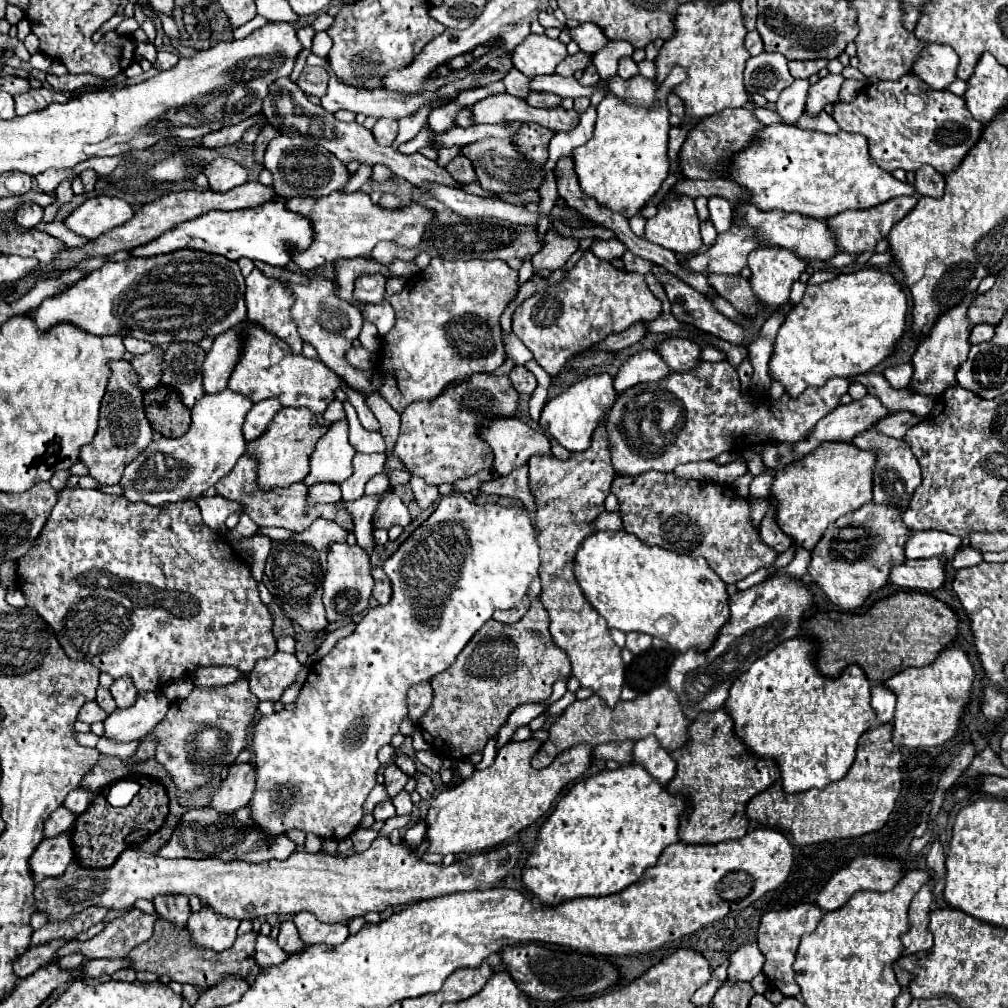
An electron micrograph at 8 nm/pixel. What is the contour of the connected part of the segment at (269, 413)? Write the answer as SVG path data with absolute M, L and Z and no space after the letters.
M275 398L257 402L245 416L245 424L243 424L245 442L251 442L251 440L259 438L265 432L265 428L269 426L269 422L273 420L277 410L281 410L281 404Z

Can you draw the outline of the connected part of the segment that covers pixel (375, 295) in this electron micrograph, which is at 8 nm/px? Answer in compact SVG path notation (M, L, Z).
M373 274L373 278L377 280L377 286L375 286L373 290L365 290L365 288L359 284L359 280L357 280L355 290L353 290L355 300L365 302L365 304L379 304L379 302L385 300L385 282L387 282L387 278L385 278L383 274Z

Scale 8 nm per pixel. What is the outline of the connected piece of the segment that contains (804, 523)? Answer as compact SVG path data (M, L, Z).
M823 442L803 460L785 466L783 470L777 472L771 486L773 500L777 502L777 522L781 530L803 548L807 550L815 548L831 522L873 500L873 470L875 470L875 452L859 450L855 444L847 442Z

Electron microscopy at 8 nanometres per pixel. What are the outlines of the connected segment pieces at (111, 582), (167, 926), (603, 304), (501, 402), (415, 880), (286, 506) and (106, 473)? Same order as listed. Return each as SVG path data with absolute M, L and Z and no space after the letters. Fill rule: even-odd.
M63 488L59 492L59 500L51 512L51 518L47 520L43 532L35 540L35 548L29 550L25 556L19 558L19 568L17 568L17 588L23 592L27 606L33 608L41 618L49 624L49 628L55 632L59 644L63 646L65 654L71 660L81 660L81 662L91 662L95 664L101 672L111 674L113 678L119 676L129 676L137 692L149 692L149 690L159 690L163 684L183 678L183 676L193 676L197 668L201 666L233 666L239 668L239 672L249 674L259 658L269 658L277 652L277 638L273 632L273 618L269 608L261 602L257 584L253 576L249 574L247 562L243 562L241 556L237 556L235 550L227 544L227 540L219 534L215 534L209 526L203 524L201 512L195 500L187 502L173 502L173 504L163 504L163 506L147 506L145 502L131 504L123 496L109 496L99 490L67 490Z
M159 920L155 922L155 932L153 936L133 948L129 952L129 960L131 960L131 970L135 972L155 972L159 976L169 976L175 982L181 984L201 984L201 986L213 986L217 984L221 978L229 976L229 974L239 974L245 980L253 980L259 974L259 964L253 958L253 944L255 944L255 932L247 932L243 936L239 936L235 940L235 944L223 952L213 952L213 950L203 950L191 944L189 932L185 928L173 926L167 920Z
M587 250L559 284L533 294L515 310L513 332L533 352L537 364L553 376L577 352L609 334L627 330L635 322L657 320L661 314L663 304L653 296L643 274L615 270L607 260Z
M475 374L465 378L459 384L449 386L439 398L433 402L413 402L401 416L401 432L393 446L393 456L397 456L411 476L423 478L427 484L451 484L461 478L469 478L481 470L491 470L493 454L487 442L479 438L479 428L485 420L497 416L515 416L519 406L519 392L513 388L509 376L493 376L493 374Z
M377 838L363 854L353 856L331 856L325 852L309 854L309 852L297 852L291 854L287 860L269 860L261 864L251 862L221 862L217 858L203 858L203 860L167 860L161 856L151 856L141 852L139 848L127 848L123 854L109 866L99 870L87 870L87 866L75 866L75 860L67 866L65 874L59 878L47 878L35 886L35 912L47 912L49 922L69 920L77 912L89 908L89 906L103 906L107 910L131 910L137 900L145 898L151 900L155 896L197 896L203 904L211 906L217 914L237 920L251 920L251 918L265 918L269 914L297 914L297 912L311 912L321 922L347 922L355 916L363 916L365 912L383 912L387 906L397 904L409 904L415 900L427 900L451 892L467 892L475 890L479 886L493 884L495 880L509 874L509 870L515 866L519 858L521 846L509 844L495 848L485 854L469 856L461 862L455 862L451 866L443 864L427 864L415 856L405 844L393 846L389 838Z
M241 456L239 462L235 464L235 468L215 484L215 490L219 496L223 498L229 498L229 500L237 500L245 506L245 514L249 518L253 518L255 524L259 526L281 526L281 528L287 528L287 530L293 530L293 532L303 532L305 528L309 528L309 524L315 520L315 518L329 518L329 520L335 520L337 524L341 524L345 530L351 530L353 528L353 518L347 510L343 510L341 504L317 504L317 506L305 506L305 496L307 496L307 486L305 484L291 484L287 488L277 488L277 490L271 490L271 492L261 492L257 486L255 486L255 478L253 478L253 472L255 472L255 460L247 458L247 456Z
M117 360L111 364L111 378L107 386L107 394L101 402L101 414L99 414L99 428L91 444L81 448L81 462L89 468L89 476L93 476L99 484L117 484L127 462L135 460L147 444L151 444L153 428L149 420L145 418L143 410L143 390L139 390L139 374L135 374L131 362ZM119 448L119 454L113 454L113 450Z

